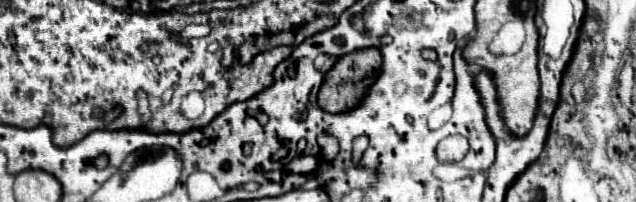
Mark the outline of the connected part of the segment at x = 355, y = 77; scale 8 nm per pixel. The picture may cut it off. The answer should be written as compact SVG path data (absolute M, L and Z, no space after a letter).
M367 47L367 49L359 49L347 55L341 55L337 59L337 63L325 73L319 95L317 95L317 103L321 109L329 111L329 113L337 113L337 111L347 111L355 105L361 103L361 99L365 97L367 89L371 87L371 83L377 79L381 69L381 51L377 47Z

